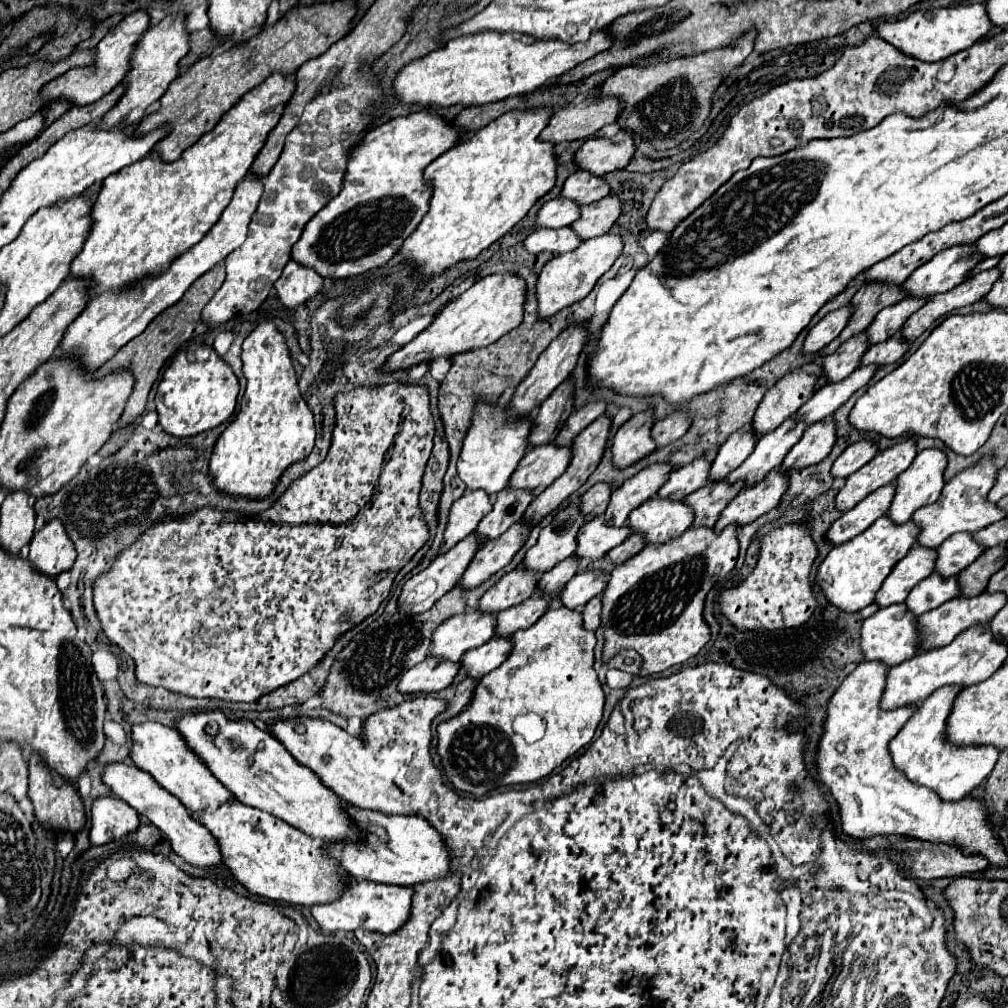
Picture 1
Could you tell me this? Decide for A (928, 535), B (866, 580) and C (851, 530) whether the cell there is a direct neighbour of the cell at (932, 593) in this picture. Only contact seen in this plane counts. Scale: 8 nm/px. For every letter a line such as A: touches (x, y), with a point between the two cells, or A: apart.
A: apart
B: apart
C: apart

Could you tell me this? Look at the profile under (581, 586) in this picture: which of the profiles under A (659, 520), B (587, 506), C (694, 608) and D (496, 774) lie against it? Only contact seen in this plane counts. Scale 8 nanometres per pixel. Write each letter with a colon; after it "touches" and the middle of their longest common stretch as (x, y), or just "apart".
A: apart
B: apart
C: touches (606, 584)
D: touches (571, 608)

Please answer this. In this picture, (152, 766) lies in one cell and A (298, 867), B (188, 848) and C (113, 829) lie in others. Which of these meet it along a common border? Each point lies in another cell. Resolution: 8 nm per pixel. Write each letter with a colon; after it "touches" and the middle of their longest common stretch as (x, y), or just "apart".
A: touches (212, 808)
B: touches (160, 786)
C: apart

